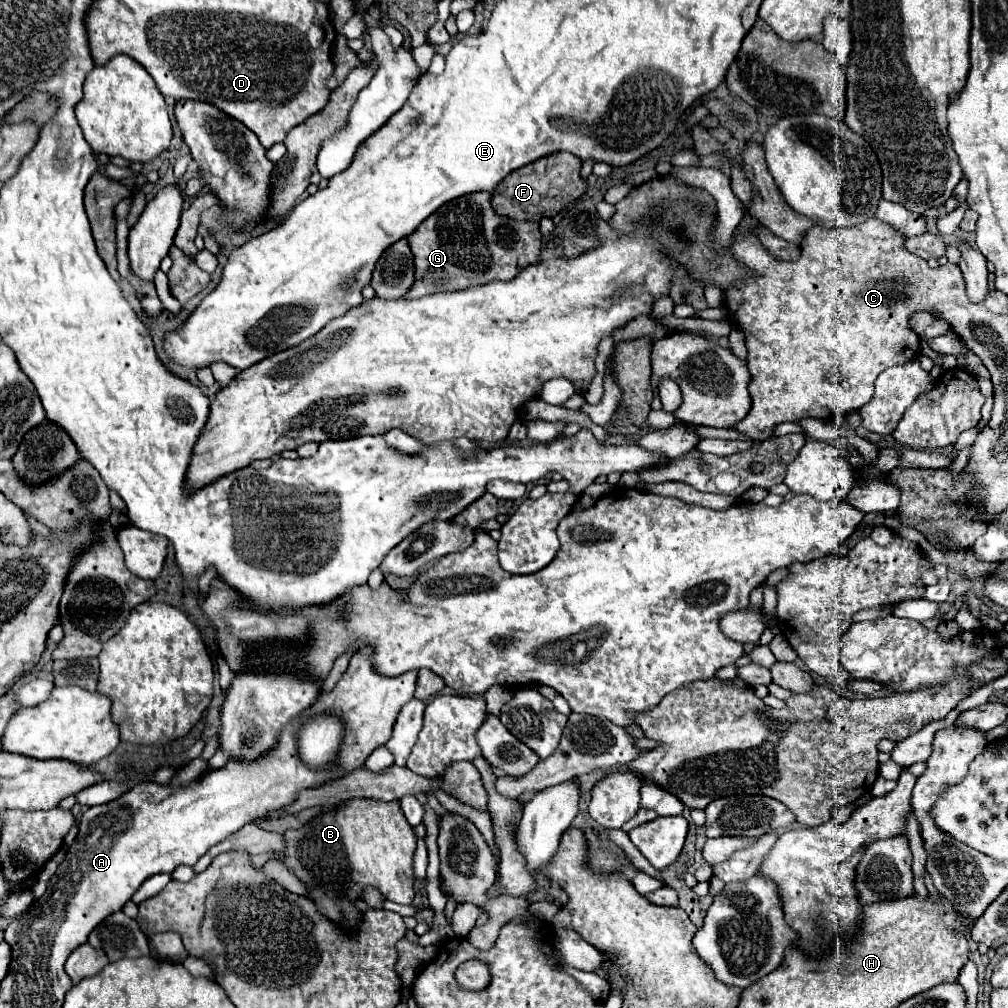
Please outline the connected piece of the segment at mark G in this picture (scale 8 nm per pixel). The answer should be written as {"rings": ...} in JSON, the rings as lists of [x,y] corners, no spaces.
{"rings":[[[474,192],[446,202],[438,212],[428,216],[410,236],[410,250],[414,252],[414,284],[404,298],[418,298],[434,292],[454,292],[456,288],[470,288],[474,284],[482,286],[494,280],[512,280],[522,268],[540,262],[542,236],[538,224],[516,222],[496,216],[490,206],[490,192]]]}

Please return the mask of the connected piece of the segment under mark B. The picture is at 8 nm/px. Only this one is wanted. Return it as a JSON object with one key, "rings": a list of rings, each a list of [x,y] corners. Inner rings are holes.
{"rings":[[[354,798],[342,804],[342,808],[334,808],[330,812],[314,816],[310,824],[288,830],[286,834],[286,850],[282,854],[286,856],[282,862],[290,866],[296,876],[310,888],[310,898],[316,902],[318,910],[326,914],[332,922],[336,922],[340,928],[356,928],[360,924],[362,914],[356,910],[354,900],[360,898],[360,892],[366,886],[376,886],[386,900],[398,902],[398,904],[412,904],[414,898],[414,872],[412,872],[412,856],[416,848],[416,834],[412,826],[406,822],[400,802],[372,802],[366,798]]]}

